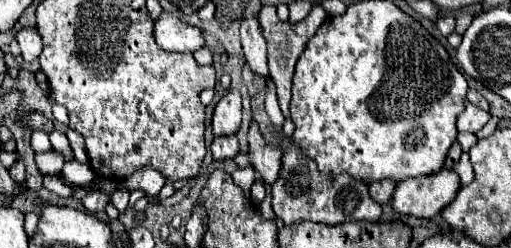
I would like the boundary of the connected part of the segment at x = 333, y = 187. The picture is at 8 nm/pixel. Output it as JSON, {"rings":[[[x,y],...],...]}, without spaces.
{"rings":[[[290,141],[284,147],[282,155],[282,171],[278,181],[272,185],[272,209],[276,217],[280,217],[286,225],[292,225],[300,219],[312,219],[316,223],[340,225],[346,221],[378,221],[382,215],[382,207],[370,199],[368,187],[362,181],[352,179],[350,175],[338,175],[336,179],[320,173],[316,163],[308,159],[296,145]]]}

